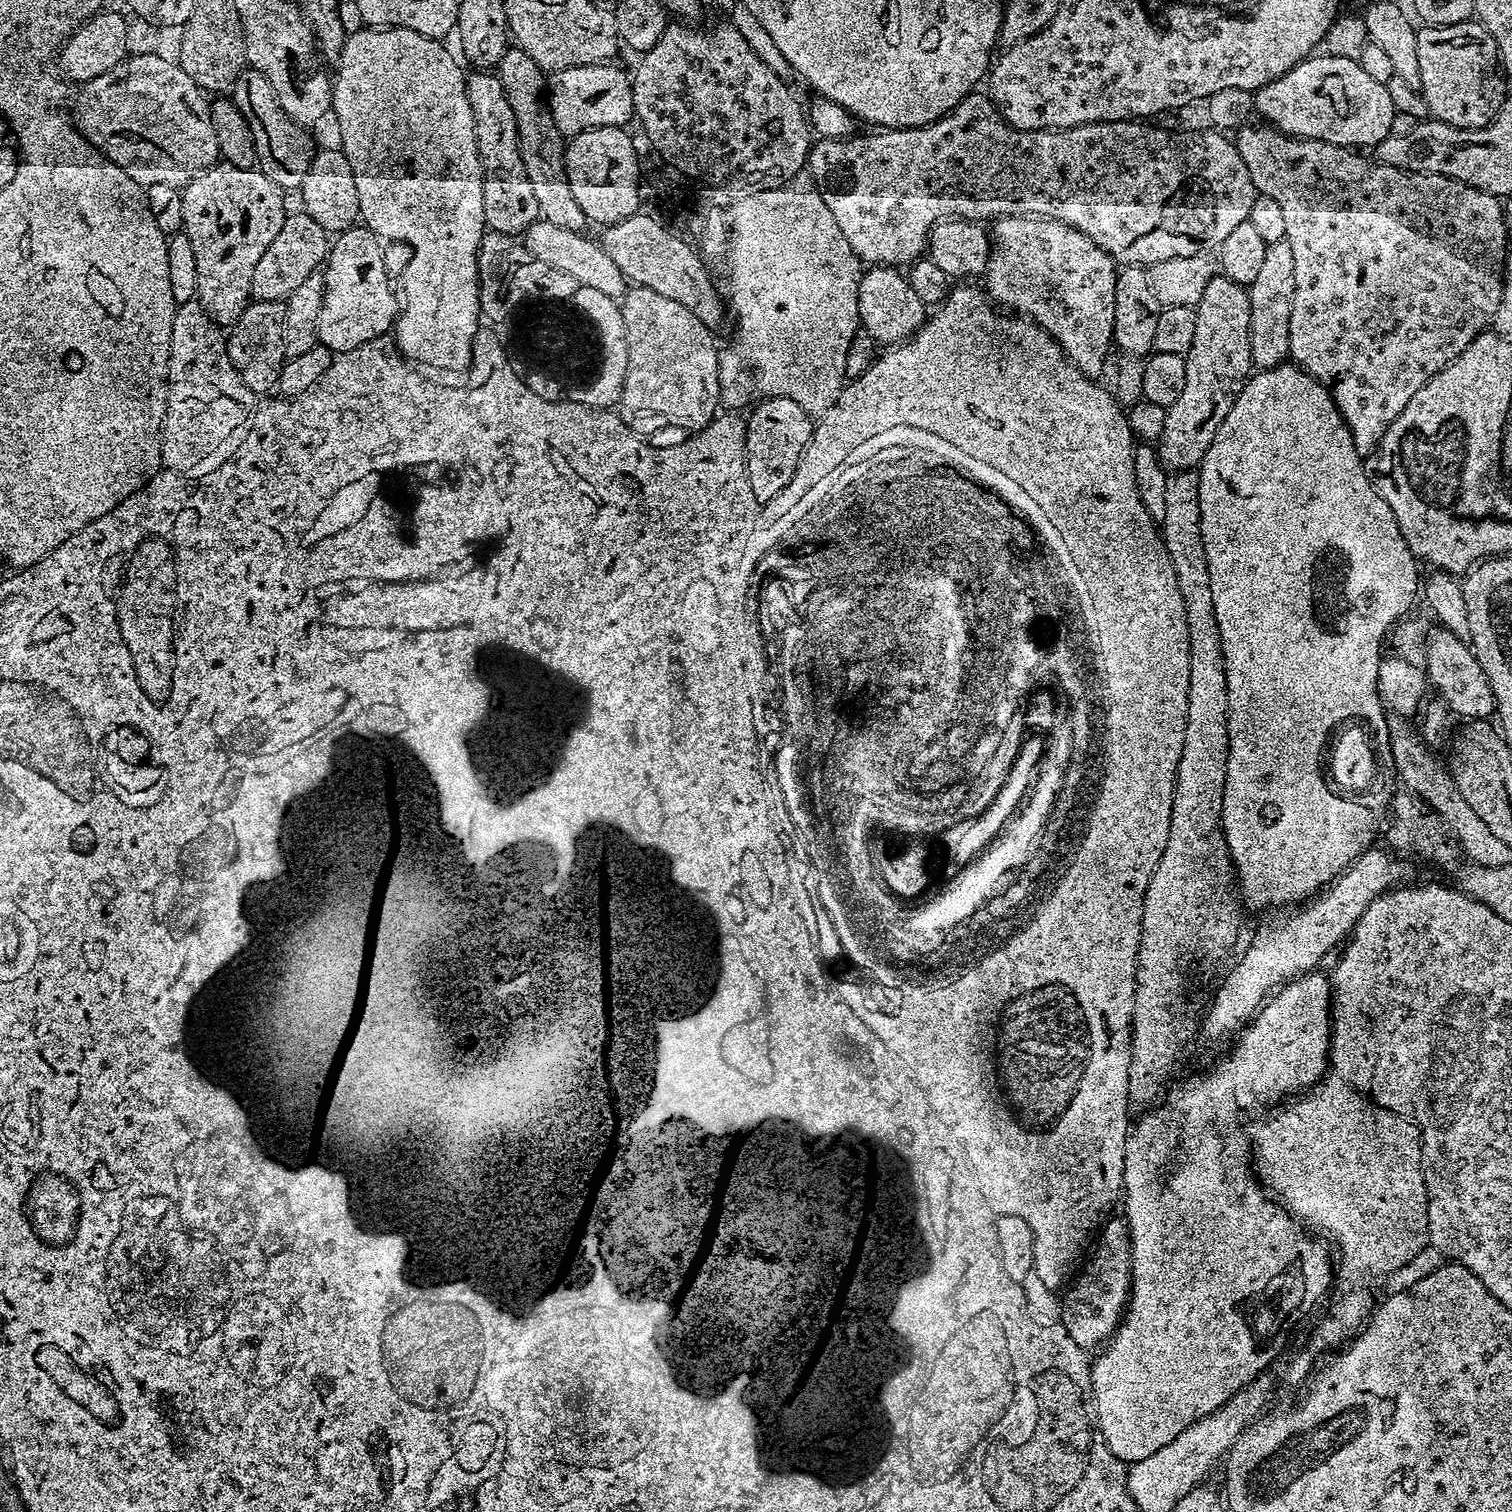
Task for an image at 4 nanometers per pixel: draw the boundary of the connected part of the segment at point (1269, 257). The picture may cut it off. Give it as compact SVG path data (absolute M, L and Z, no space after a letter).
M1283 239L1268 245L1262 267L1254 277L1254 282L1247 285L1250 298L1250 358L1251 367L1256 370L1276 368L1289 359L1290 348L1290 306L1294 294L1294 258L1290 255L1288 241Z

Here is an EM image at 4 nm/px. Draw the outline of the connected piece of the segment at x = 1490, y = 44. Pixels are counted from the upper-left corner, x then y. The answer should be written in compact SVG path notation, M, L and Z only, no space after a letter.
M1478 22L1455 24L1434 28L1424 26L1417 31L1418 66L1420 67L1419 91L1424 92L1423 103L1428 105L1428 111L1435 119L1455 128L1485 128L1492 123L1502 103L1500 80L1502 73L1498 67L1494 38Z

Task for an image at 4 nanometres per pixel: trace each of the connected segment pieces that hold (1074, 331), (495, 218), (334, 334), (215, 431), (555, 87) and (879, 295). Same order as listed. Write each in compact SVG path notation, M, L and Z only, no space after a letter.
M1008 216L1005 220L995 221L990 228L990 239L992 257L986 273L987 299L1001 309L1031 318L1054 337L1057 346L1080 373L1089 378L1100 378L1098 376L1103 374L1108 364L1108 348L1113 347L1114 286L1118 271L1116 261L1076 228L1057 220L1042 220L1035 216Z
M486 70L469 73L465 84L470 98L470 110L474 114L474 138L478 142L478 158L484 171L482 210L485 225L493 232L501 232L513 238L519 237L535 220L540 219L540 211L534 190L526 178L526 166L522 162L522 150L518 142L518 122L514 119L510 98L506 98L506 90L502 87L499 77Z
M363 226L347 228L331 241L328 258L322 265L324 292L322 310L318 314L316 338L334 354L354 350L354 346L362 346L366 342L383 337L383 332L393 331L398 315L398 296L393 285L392 288L388 285L388 268L384 265L384 252L380 247L382 244L378 237Z
M184 302L174 314L170 334L170 366L168 367L168 401L164 426L160 430L160 458L163 467L180 476L199 478L218 470L235 456L252 428L252 418L258 400L245 386L228 357L228 341L221 325L204 313L200 304Z
M615 63L582 65L553 71L546 80L546 103L553 126L565 138L577 136L591 128L619 128L633 119L632 81L629 73L615 68Z
M879 266L869 267L860 277L858 310L861 329L882 348L910 340L926 319L926 306L907 279L897 269Z

